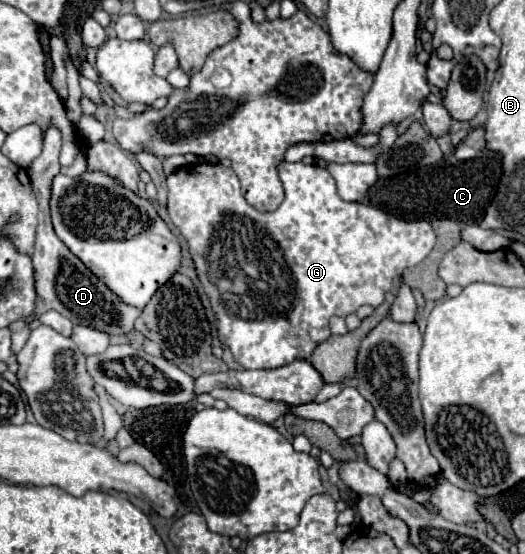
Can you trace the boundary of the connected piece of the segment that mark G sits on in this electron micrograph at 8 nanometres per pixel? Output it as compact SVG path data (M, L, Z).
M200 162L200 164L188 164L176 172L172 172L168 176L168 214L172 218L172 222L180 228L180 232L184 234L184 238L188 240L194 264L196 264L196 272L198 278L210 298L210 304L216 312L216 320L218 320L218 334L220 340L228 344L228 348L232 350L234 358L248 370L272 370L272 368L280 368L286 366L294 360L306 360L310 358L310 354L314 352L314 348L324 342L328 338L328 320L330 316L342 316L346 318L348 314L356 312L362 304L370 304L370 306L380 306L380 302L384 300L384 294L392 288L392 280L400 278L402 272L410 266L420 264L430 250L434 248L436 236L432 226L426 220L404 220L404 218L394 218L388 212L376 208L376 206L366 206L360 202L344 202L338 192L336 192L336 182L330 176L330 172L326 168L320 168L316 164L290 164L290 162L280 162L278 166L279 178L282 182L286 198L284 204L278 206L278 210L274 212L258 212L254 210L240 192L240 182L238 176L234 174L232 168L224 168L222 164L208 164L208 162Z

